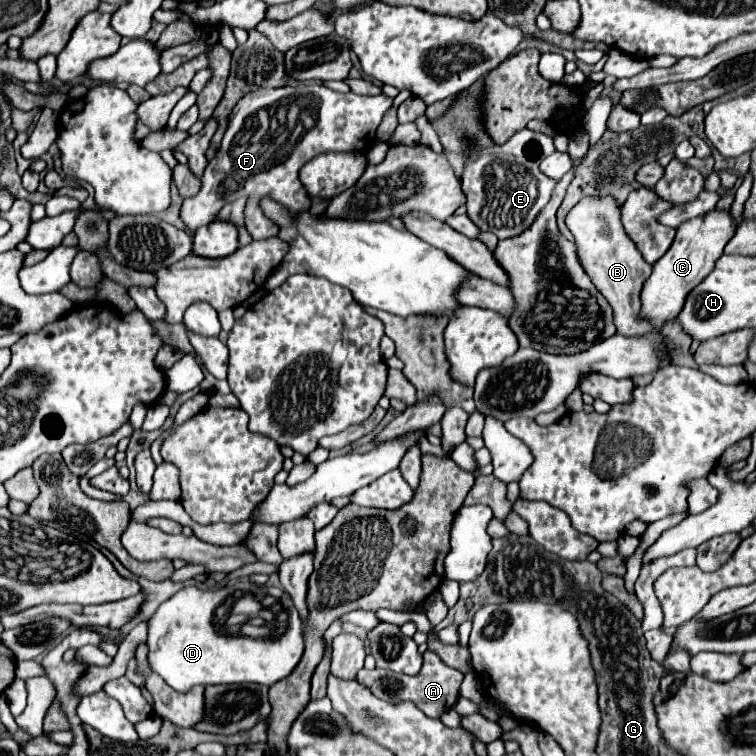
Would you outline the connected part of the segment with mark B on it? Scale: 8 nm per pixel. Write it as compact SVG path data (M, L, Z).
M612 196L582 198L566 216L566 226L576 238L580 260L590 274L594 286L604 294L614 310L614 326L622 336L644 336L656 332L654 326L640 316L640 292L652 266L642 260L634 242L626 236L620 222L620 208Z

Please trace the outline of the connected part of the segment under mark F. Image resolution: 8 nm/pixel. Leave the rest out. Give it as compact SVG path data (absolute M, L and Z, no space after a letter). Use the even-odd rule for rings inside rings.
M298 84L298 86L282 86L282 88L258 88L250 94L246 94L232 110L228 120L228 130L222 138L222 144L216 152L216 156L210 160L204 176L202 176L202 190L182 202L180 208L180 220L184 226L188 226L192 232L196 232L202 226L208 226L216 220L216 212L226 204L240 196L248 196L247 222L245 227L250 232L252 240L266 240L278 234L278 226L272 220L266 220L262 216L262 210L258 208L258 202L262 196L270 196L276 202L282 202L290 212L300 212L310 208L310 198L298 180L298 170L304 162L312 160L318 154L324 152L354 152L364 150L376 136L376 128L382 122L384 112L392 106L392 98L380 94L380 96L360 96L354 92L340 94L324 84Z

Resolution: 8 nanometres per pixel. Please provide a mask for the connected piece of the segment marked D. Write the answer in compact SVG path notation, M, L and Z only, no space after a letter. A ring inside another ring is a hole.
M196 586L182 588L170 600L160 604L148 622L148 660L168 686L186 692L196 684L264 684L272 686L292 674L304 654L304 638L300 632L298 612L290 610L290 632L282 640L250 638L220 633L214 628L214 612L222 600L232 596L232 588L198 590Z

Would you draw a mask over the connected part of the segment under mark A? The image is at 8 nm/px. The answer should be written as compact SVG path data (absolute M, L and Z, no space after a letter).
M426 650L424 668L418 676L404 676L404 674L396 674L396 672L390 672L390 670L378 670L378 668L374 668L374 670L362 668L356 676L356 680L360 684L364 684L374 696L378 696L382 700L388 700L388 702L410 700L430 718L440 718L442 712L446 712L448 708L452 708L456 704L458 688L462 684L462 678L464 678L464 674L460 670L446 666L442 662L442 658L432 650Z

